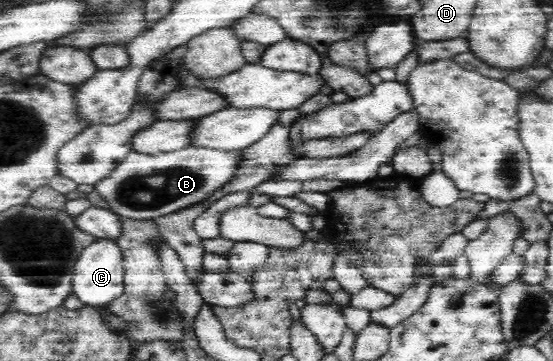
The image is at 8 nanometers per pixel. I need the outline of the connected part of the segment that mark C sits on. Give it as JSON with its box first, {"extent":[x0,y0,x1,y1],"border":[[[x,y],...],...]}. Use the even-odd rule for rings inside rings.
{"extent":[72,239,124,306],"border":[[[98,239],[87,245],[79,255],[72,278],[72,293],[85,306],[107,306],[123,293],[124,289],[124,257],[121,248],[113,239]]]}

